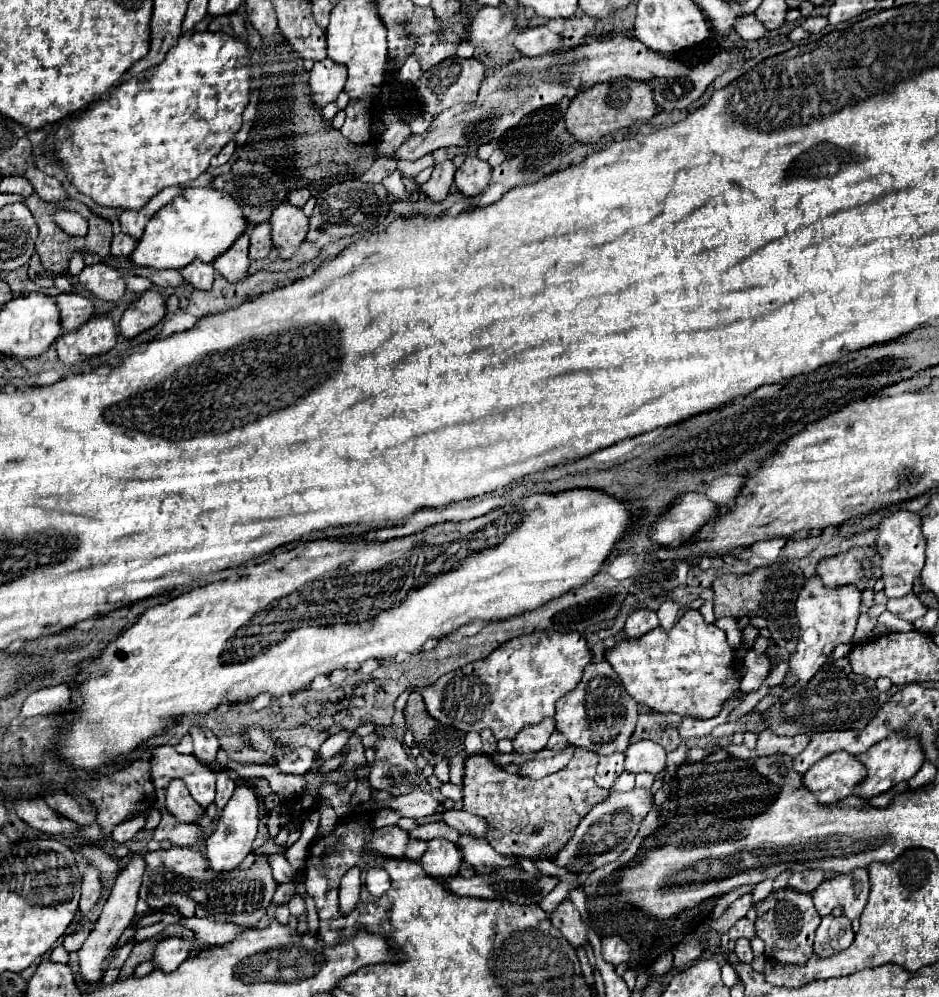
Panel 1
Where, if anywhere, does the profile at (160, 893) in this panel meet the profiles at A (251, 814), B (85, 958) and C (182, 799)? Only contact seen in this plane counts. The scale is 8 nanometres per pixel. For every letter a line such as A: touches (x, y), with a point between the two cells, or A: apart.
A: touches (212, 868)
B: touches (142, 876)
C: apart

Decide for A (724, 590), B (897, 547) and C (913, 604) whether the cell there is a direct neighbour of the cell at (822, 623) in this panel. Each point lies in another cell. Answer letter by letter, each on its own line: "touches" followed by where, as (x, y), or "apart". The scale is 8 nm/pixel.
A: touches (796, 616)
B: apart
C: apart

